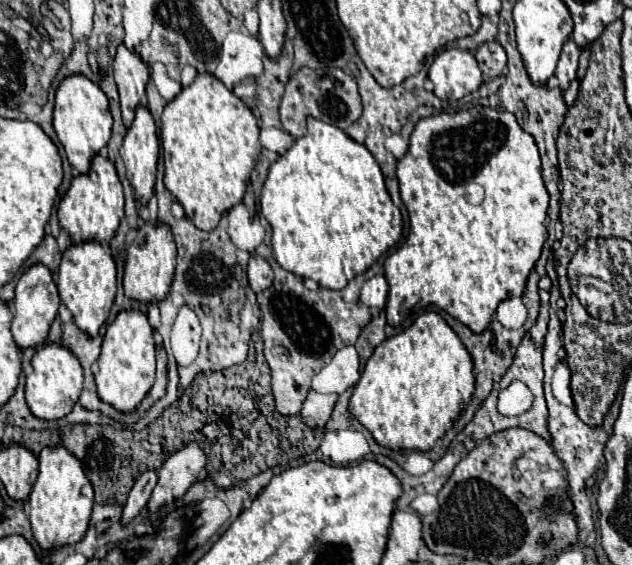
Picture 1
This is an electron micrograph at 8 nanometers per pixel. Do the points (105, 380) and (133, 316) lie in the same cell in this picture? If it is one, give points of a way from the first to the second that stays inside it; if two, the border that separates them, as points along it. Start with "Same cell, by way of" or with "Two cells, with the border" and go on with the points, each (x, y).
Same cell, by way of (132, 373), (138, 342)

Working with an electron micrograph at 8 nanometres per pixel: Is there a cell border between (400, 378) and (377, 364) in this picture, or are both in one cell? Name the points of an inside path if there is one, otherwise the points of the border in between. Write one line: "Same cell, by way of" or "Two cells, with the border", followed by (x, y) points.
Same cell, by way of (386, 372)

